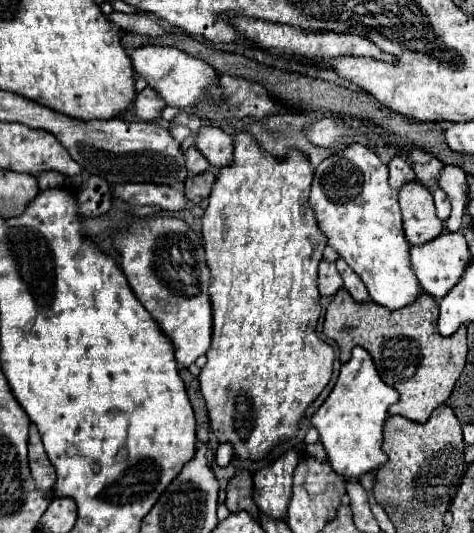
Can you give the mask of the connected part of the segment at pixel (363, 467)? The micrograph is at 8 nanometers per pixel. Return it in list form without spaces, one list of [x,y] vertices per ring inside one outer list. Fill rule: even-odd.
[[[354,347],[350,361],[340,369],[332,393],[312,415],[312,425],[318,429],[320,441],[328,453],[328,461],[338,475],[358,479],[360,475],[376,471],[386,463],[388,457],[382,451],[382,427],[388,417],[388,407],[396,401],[398,393],[380,379],[368,351]]]

